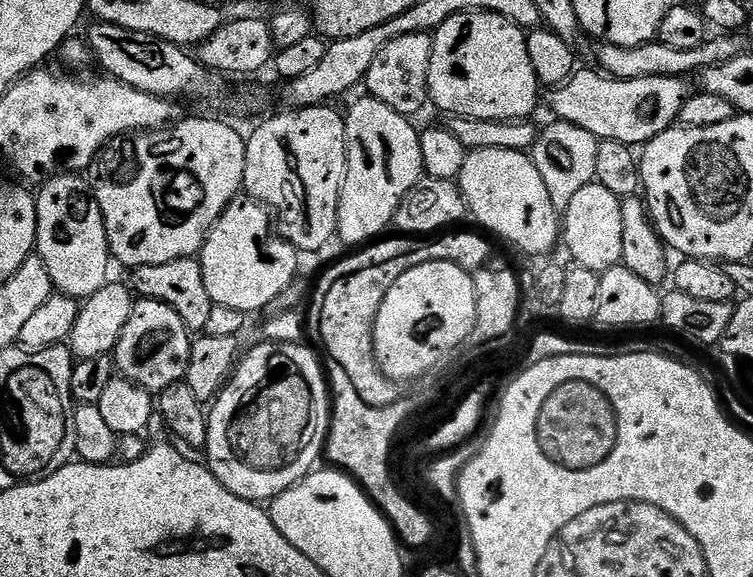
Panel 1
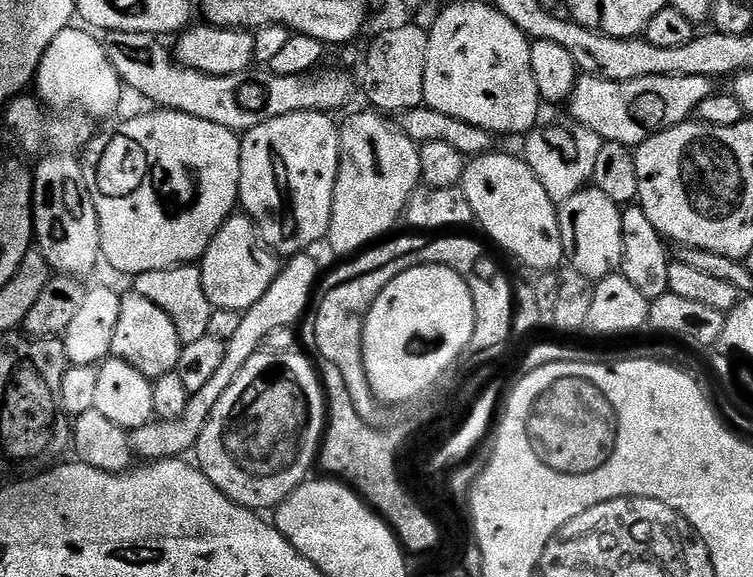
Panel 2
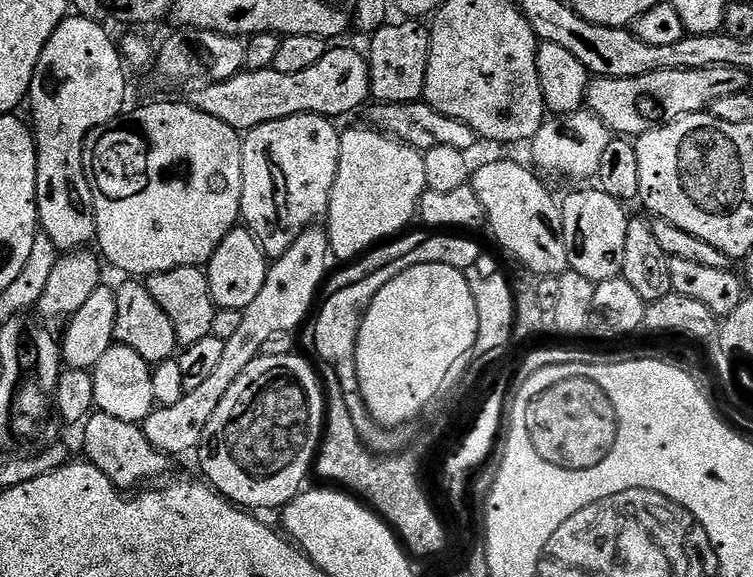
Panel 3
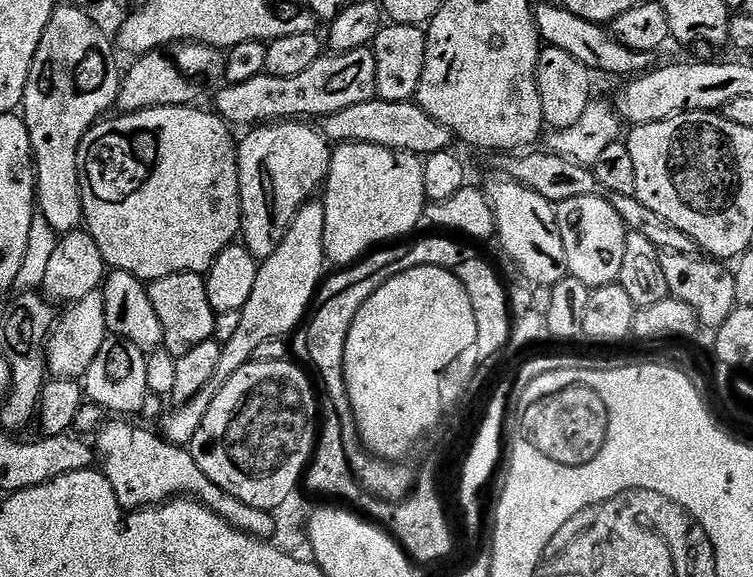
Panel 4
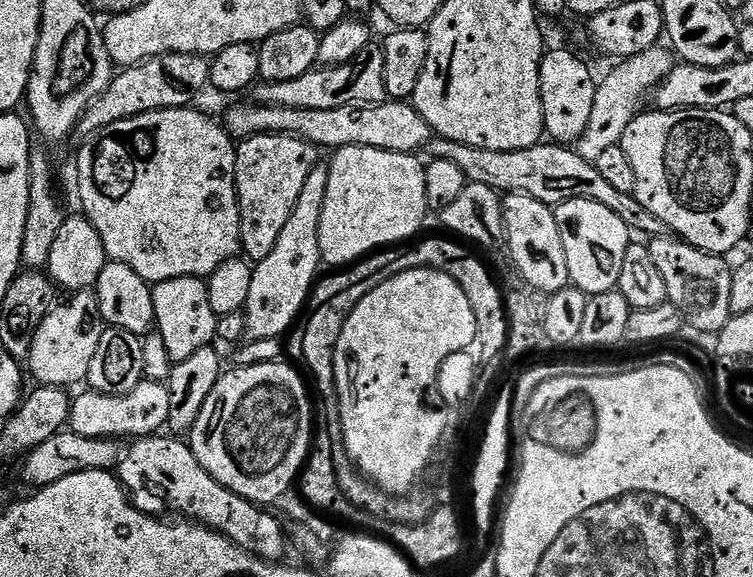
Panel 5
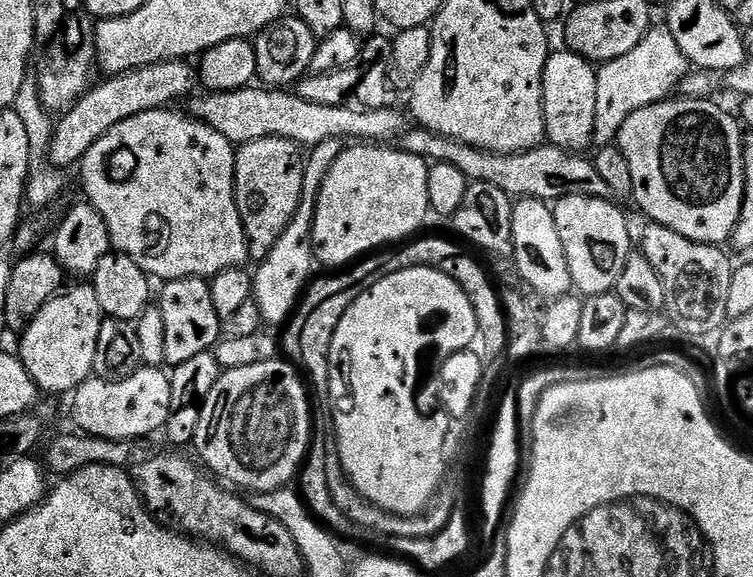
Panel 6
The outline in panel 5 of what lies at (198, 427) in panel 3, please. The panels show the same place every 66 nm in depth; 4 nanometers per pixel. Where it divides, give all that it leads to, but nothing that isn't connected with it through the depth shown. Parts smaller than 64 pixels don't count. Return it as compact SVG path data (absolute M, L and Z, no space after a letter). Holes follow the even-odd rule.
M317 163L310 178L306 178L306 186L302 186L302 194L298 194L298 202L286 221L286 227L282 234L278 234L278 242L274 242L274 250L270 250L270 254L266 254L266 258L262 258L252 269L250 298L244 312L244 334L249 341L280 340L283 332L305 311L318 280L316 271L322 268L318 226L322 222L322 206L326 203L328 169L327 163Z

